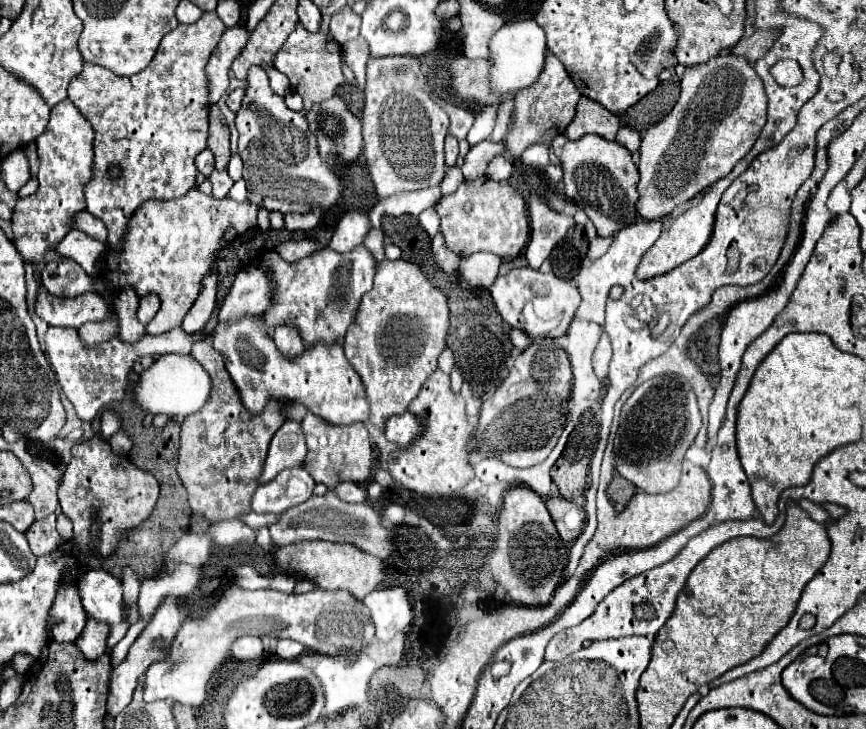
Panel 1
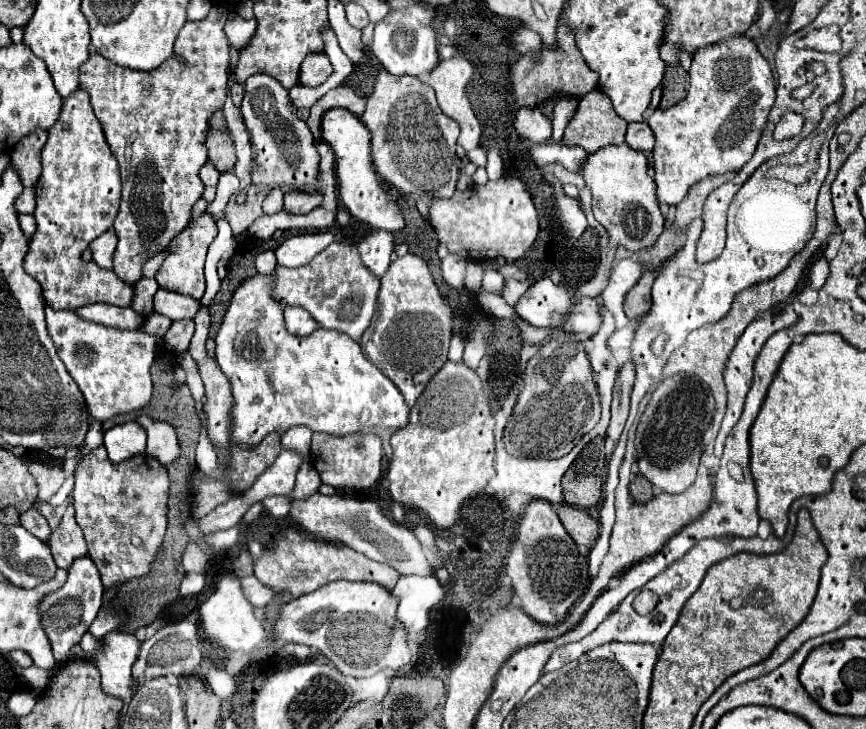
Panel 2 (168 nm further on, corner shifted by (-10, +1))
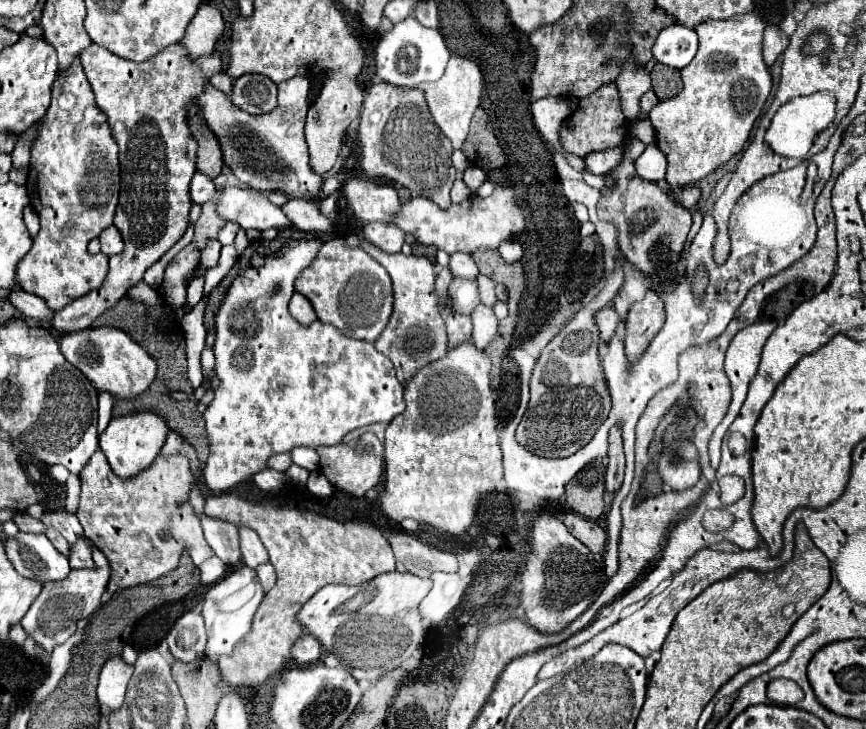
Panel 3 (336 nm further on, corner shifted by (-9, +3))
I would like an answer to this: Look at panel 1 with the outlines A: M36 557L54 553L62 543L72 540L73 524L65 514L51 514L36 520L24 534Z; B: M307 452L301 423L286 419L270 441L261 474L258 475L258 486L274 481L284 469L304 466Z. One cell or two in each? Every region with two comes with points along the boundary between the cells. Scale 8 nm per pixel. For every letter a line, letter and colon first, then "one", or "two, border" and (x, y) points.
A: two, border (56, 514), (55, 528), (64, 541)
B: one

